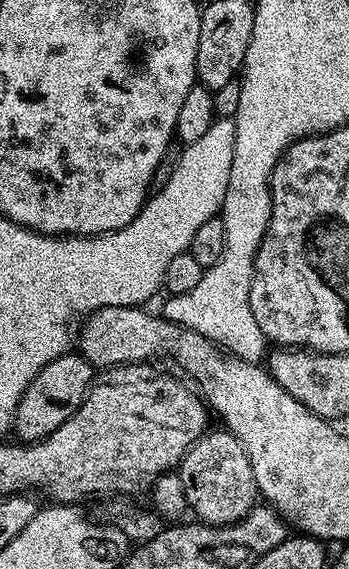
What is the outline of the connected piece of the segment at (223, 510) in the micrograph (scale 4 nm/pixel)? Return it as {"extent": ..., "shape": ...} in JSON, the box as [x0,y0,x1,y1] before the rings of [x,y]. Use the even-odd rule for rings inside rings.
{"extent":[179,429,259,527],"shape":[[[210,429],[198,437],[181,458],[179,474],[183,481],[183,493],[189,502],[189,511],[200,522],[209,523],[212,527],[225,527],[228,523],[237,523],[255,506],[259,492],[255,485],[255,473],[251,473],[251,461],[247,461],[247,453],[243,453],[243,445],[230,431]]]}

